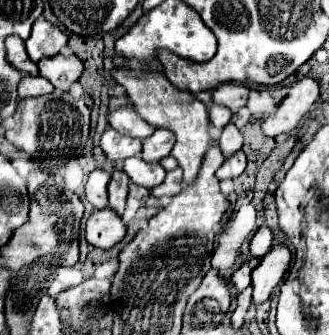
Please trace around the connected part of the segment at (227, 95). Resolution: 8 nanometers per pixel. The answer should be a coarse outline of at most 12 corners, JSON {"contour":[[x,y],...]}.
{"contour":[[224,83],[212,101],[236,113],[246,105],[248,87]]}

